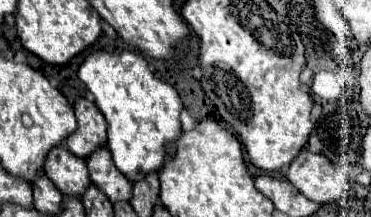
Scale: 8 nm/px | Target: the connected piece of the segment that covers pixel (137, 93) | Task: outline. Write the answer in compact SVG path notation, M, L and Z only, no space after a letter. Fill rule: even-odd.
M94 50L78 68L78 78L94 94L98 110L108 122L108 150L116 168L130 180L142 178L146 172L160 170L166 152L172 152L174 140L180 136L182 100L178 92L150 72L148 62L134 50ZM166 142L172 146L166 150Z

